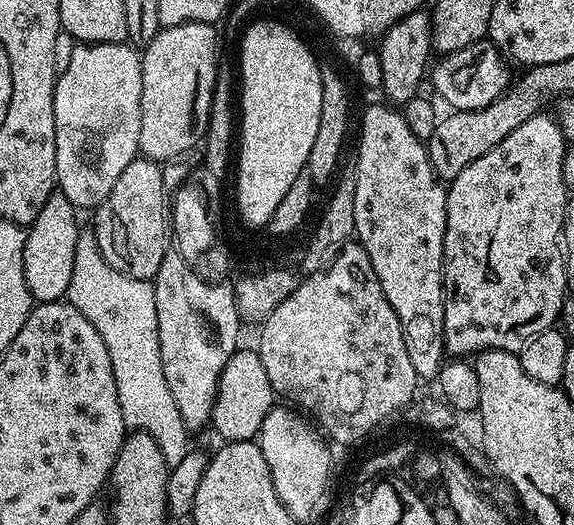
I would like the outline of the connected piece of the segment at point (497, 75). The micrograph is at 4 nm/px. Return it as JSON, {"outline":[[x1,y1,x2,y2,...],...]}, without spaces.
{"outline":[[490,40,462,46,453,53,440,57,429,70,429,86,436,90,452,111,476,110,493,104,507,91,513,81,512,67,502,50]]}

